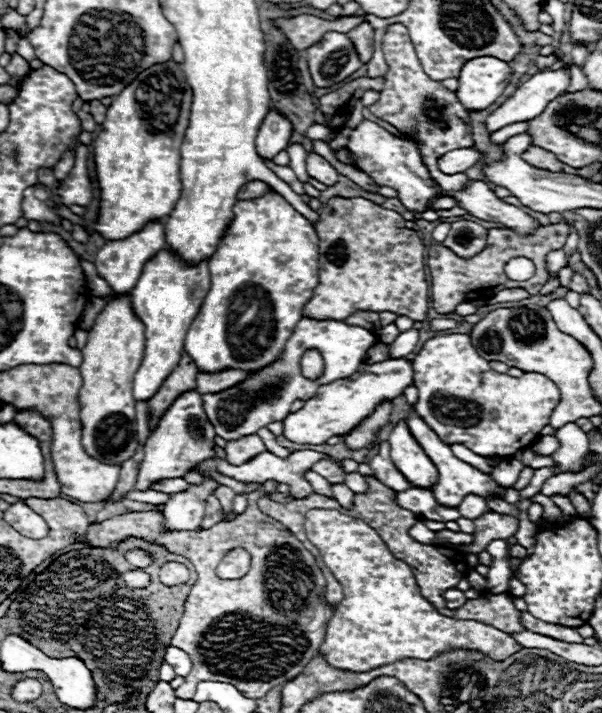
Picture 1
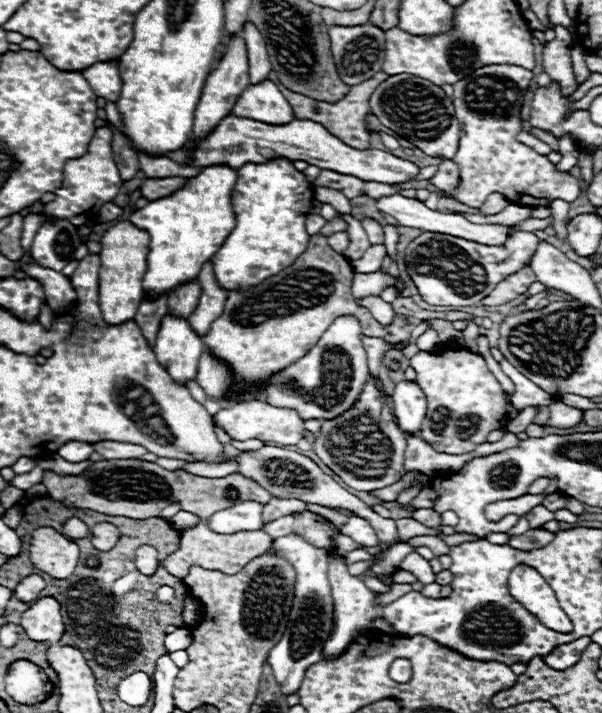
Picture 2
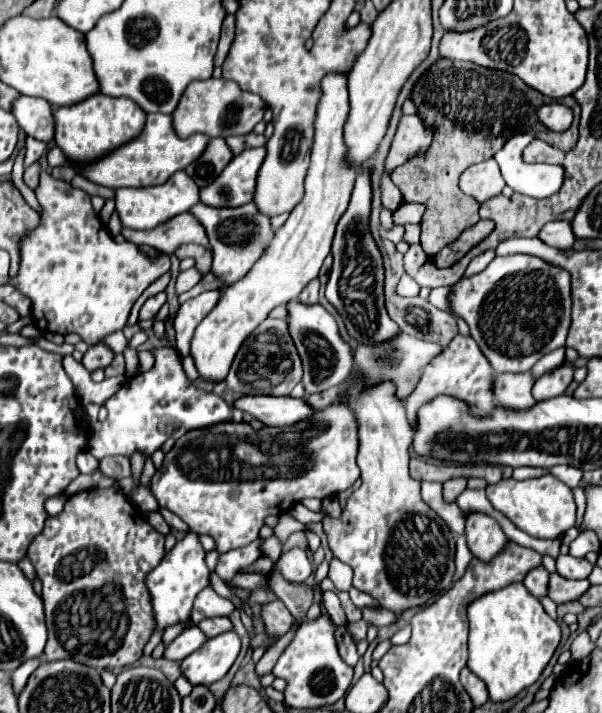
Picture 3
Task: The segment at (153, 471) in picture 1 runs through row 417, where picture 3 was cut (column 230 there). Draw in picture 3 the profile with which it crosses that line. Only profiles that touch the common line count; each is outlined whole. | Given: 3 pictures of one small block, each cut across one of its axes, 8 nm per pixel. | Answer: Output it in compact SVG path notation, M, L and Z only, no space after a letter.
M266 148L244 150L234 156L222 176L202 188L202 202L208 206L242 206L254 200L256 176L266 158Z

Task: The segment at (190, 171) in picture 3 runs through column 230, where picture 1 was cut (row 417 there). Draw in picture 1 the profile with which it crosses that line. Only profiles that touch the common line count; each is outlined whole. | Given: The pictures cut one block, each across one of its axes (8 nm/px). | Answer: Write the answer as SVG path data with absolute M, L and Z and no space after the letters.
M184 352L180 362L176 364L176 370L172 370L172 374L168 374L168 378L162 382L160 390L150 400L150 410L152 410L150 430L156 428L160 414L164 414L164 410L170 406L170 402L174 402L184 390L196 390L196 374L198 374L196 362Z

